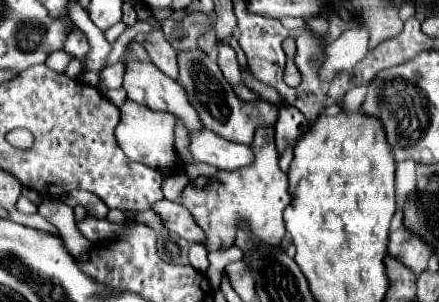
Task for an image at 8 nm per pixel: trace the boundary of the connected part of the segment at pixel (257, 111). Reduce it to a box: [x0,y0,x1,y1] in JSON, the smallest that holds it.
[178,51,278,145]

